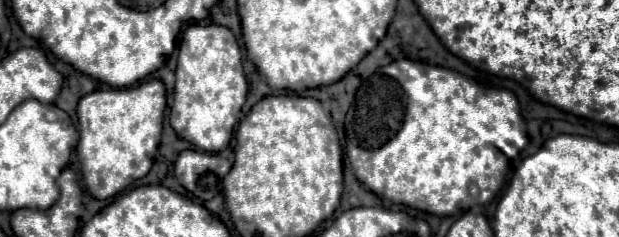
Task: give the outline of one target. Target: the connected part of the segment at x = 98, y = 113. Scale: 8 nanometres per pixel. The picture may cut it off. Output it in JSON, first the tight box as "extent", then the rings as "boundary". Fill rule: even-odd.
{"extent":[76,80,166,198],"boundary":[[[162,80],[120,90],[94,90],[80,98],[76,108],[80,126],[76,154],[82,164],[84,184],[94,198],[112,198],[150,172],[160,144],[164,108],[166,92]]]}

